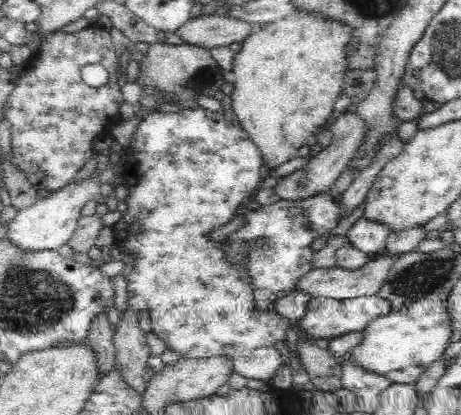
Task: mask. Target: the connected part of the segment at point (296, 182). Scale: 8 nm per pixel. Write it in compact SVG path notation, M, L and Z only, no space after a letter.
M342 113L333 116L327 124L332 131L332 142L322 149L314 158L310 159L302 168L295 170L290 175L280 177L272 186L272 192L280 199L296 200L303 199L317 192L332 188L335 180L344 172L346 167L364 144L366 135L369 134L369 126L360 118L358 113Z

